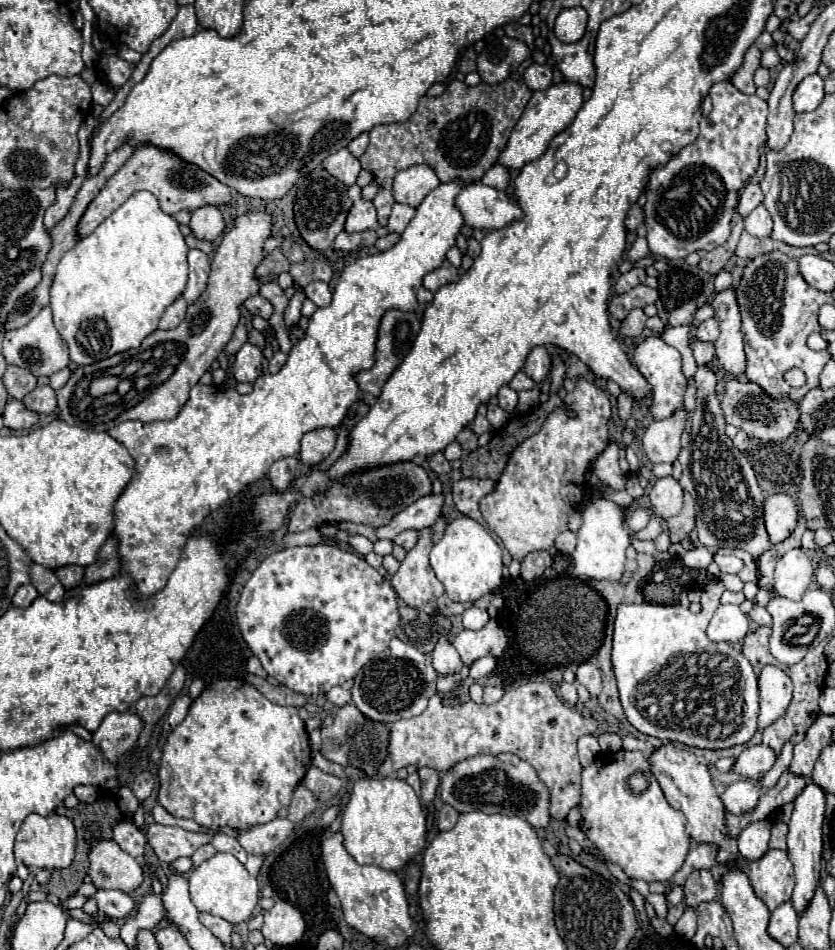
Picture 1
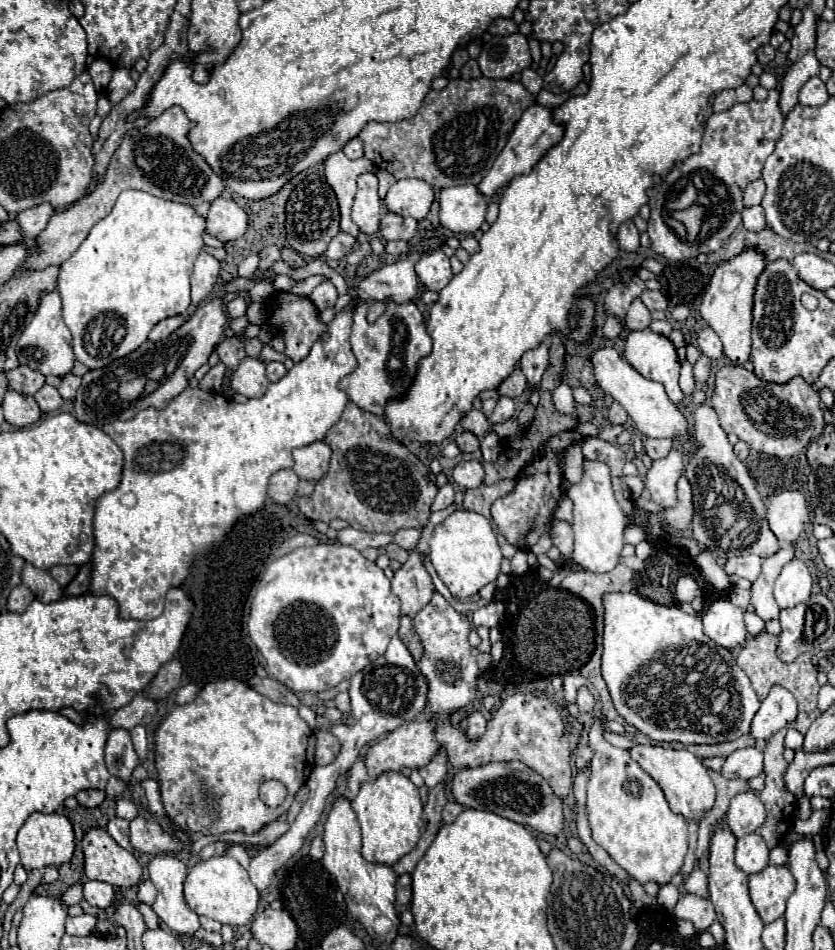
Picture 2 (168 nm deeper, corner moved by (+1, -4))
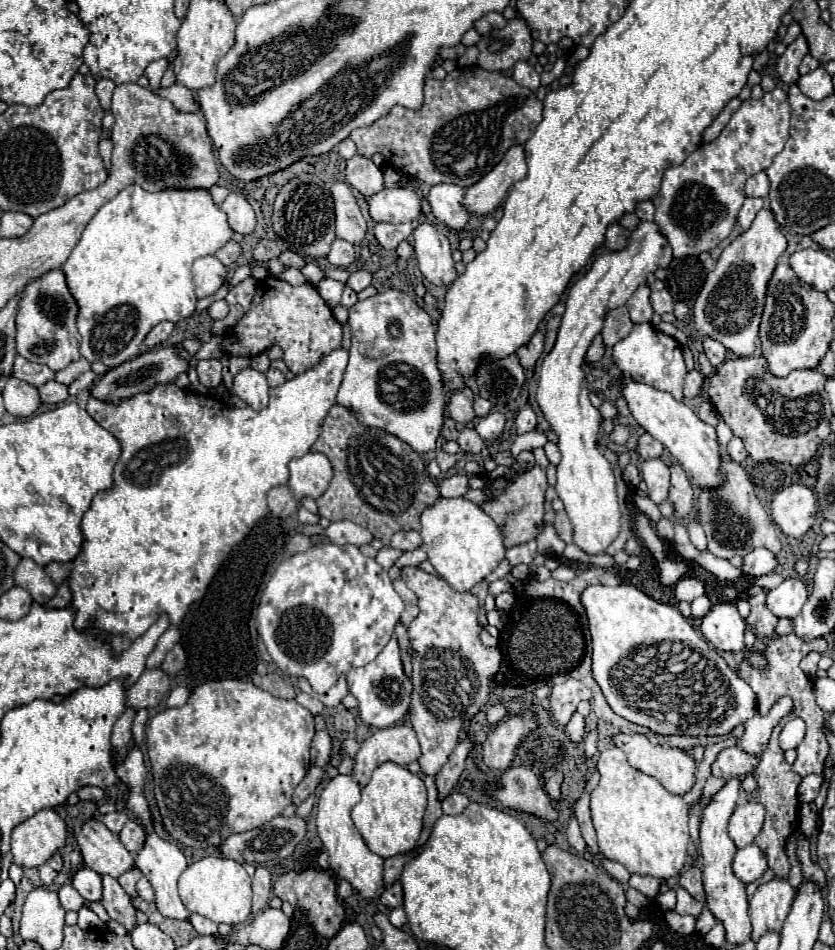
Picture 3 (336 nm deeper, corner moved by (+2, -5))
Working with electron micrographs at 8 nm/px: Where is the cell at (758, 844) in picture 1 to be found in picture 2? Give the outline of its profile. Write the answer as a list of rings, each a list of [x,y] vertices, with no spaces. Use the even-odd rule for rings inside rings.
[[[751,833],[747,837],[737,839],[737,849],[735,849],[735,865],[745,871],[747,875],[759,873],[767,867],[769,861],[769,849],[763,841],[761,835]]]

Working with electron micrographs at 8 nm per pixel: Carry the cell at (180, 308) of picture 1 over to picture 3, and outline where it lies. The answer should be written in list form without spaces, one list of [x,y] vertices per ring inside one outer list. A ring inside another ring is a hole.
[[[160,322],[158,326],[154,326],[154,328],[148,332],[144,344],[146,344],[148,348],[156,348],[158,344],[162,344],[162,342],[172,334],[172,330],[174,330],[174,324],[172,324],[172,322]]]

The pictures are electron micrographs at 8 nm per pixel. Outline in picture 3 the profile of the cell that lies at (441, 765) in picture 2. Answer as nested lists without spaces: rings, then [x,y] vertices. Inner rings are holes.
[[[402,568],[402,578],[418,596],[420,614],[408,626],[412,644],[412,704],[410,722],[418,734],[422,756],[420,770],[436,776],[458,744],[464,718],[472,718],[490,696],[490,680],[500,668],[502,654],[498,648],[482,646],[478,632],[478,600],[470,592],[452,590],[442,578],[418,568]]]

